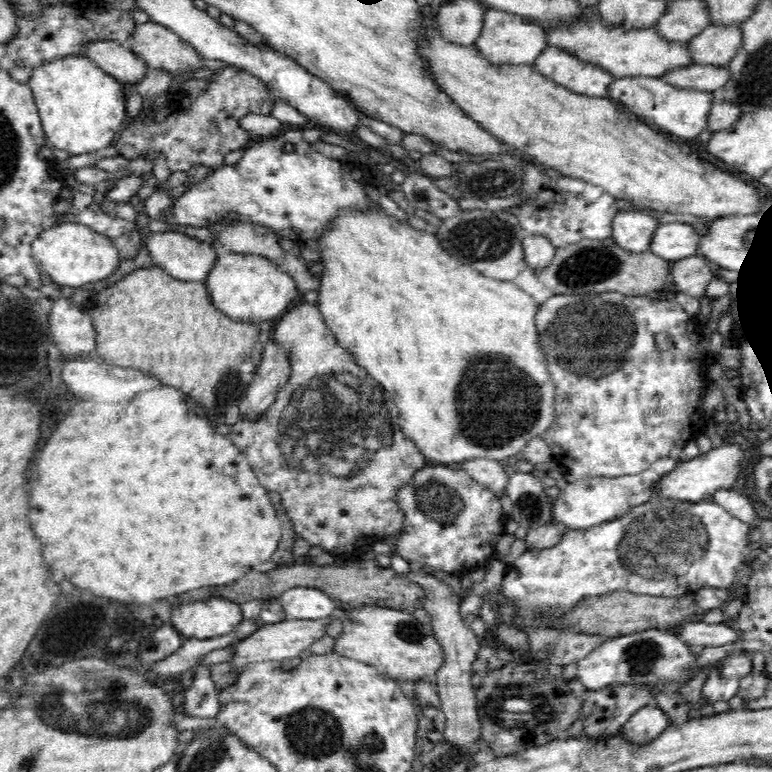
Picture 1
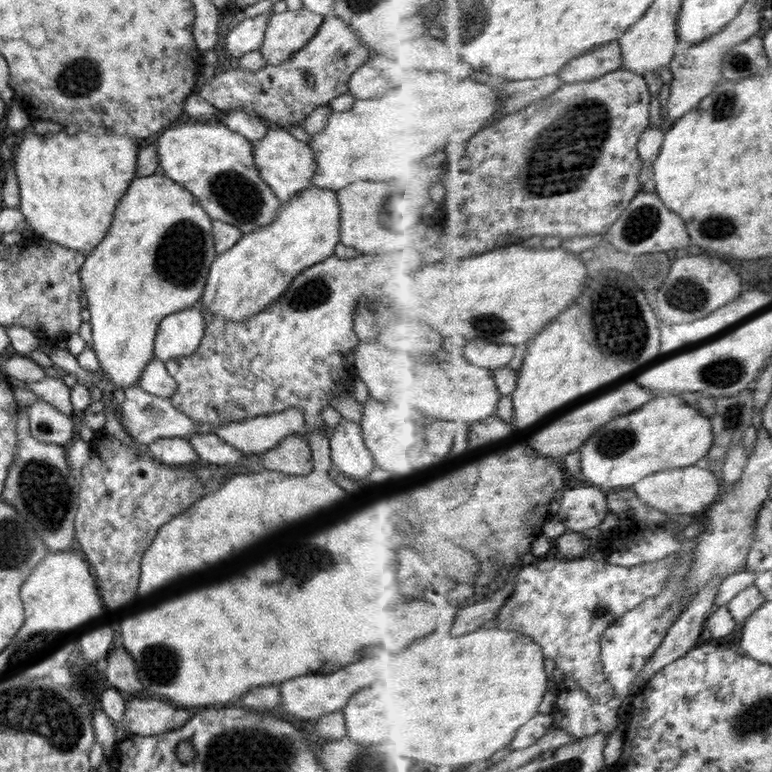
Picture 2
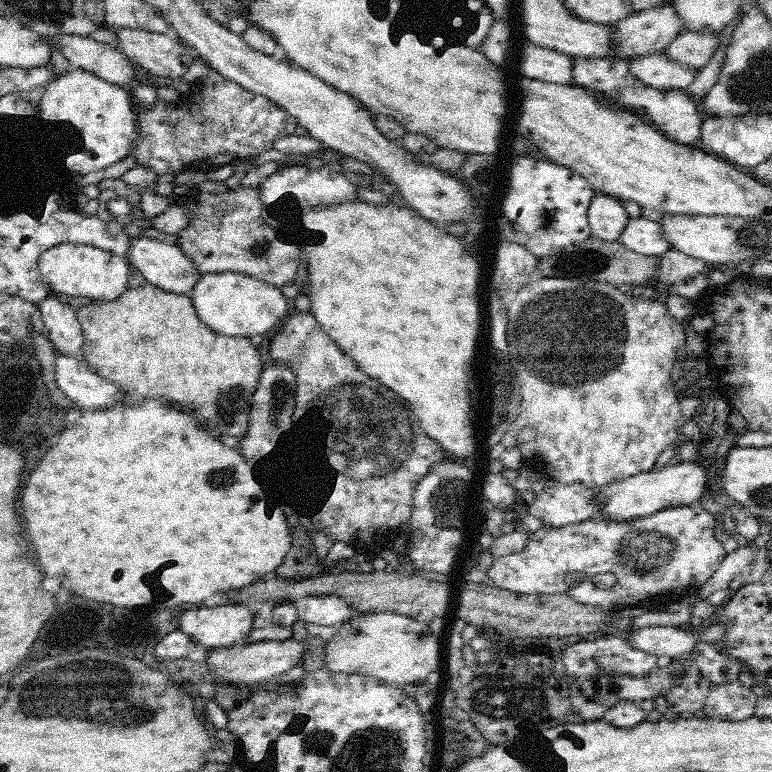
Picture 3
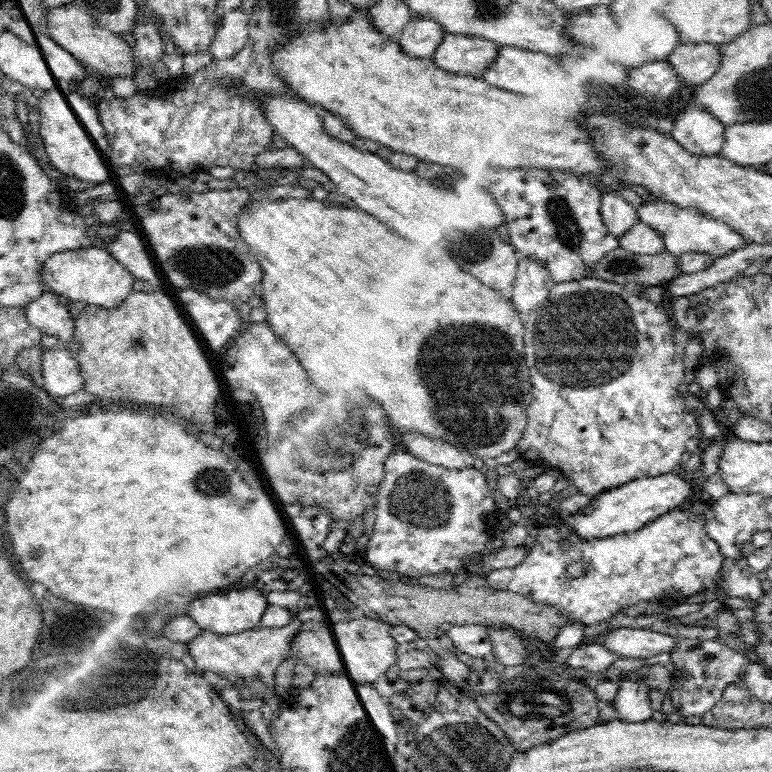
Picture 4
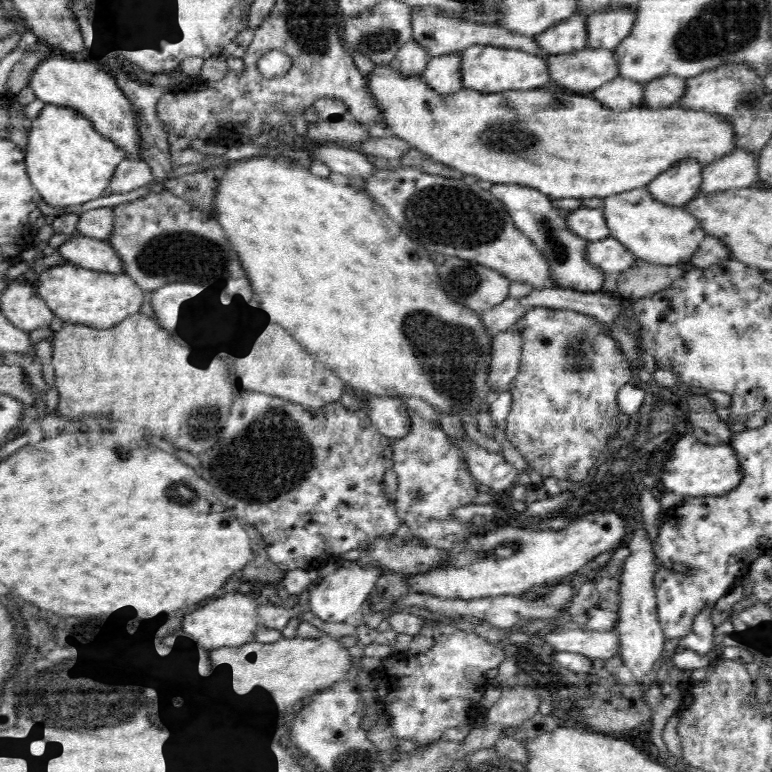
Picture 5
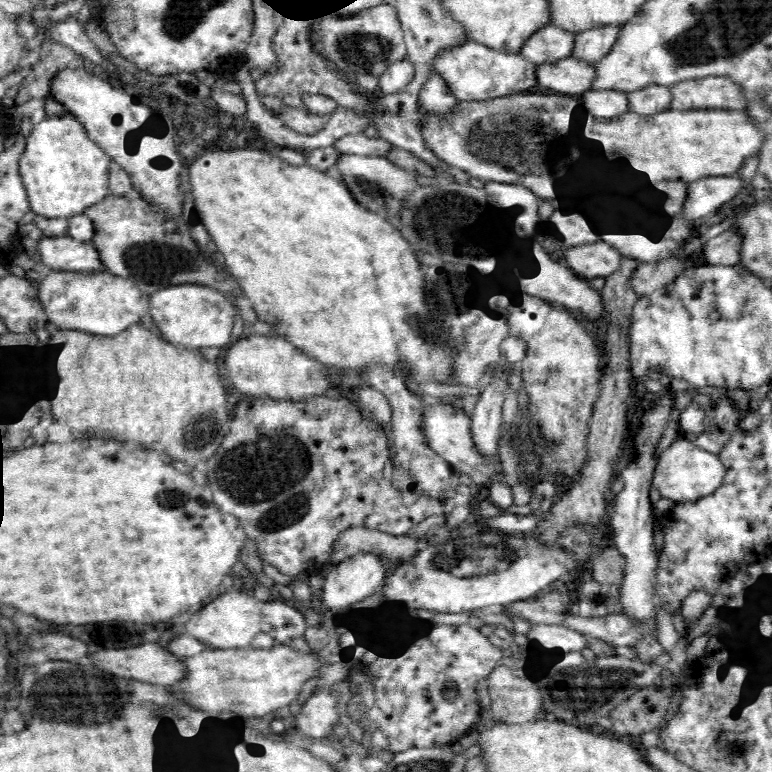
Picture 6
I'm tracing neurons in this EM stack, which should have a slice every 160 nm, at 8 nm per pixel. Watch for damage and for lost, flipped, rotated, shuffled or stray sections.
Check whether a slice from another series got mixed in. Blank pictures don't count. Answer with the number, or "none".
2

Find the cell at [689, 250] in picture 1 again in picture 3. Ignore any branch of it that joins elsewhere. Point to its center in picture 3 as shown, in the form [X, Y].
[650, 237]

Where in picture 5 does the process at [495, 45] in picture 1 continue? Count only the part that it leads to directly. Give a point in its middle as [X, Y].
[444, 72]

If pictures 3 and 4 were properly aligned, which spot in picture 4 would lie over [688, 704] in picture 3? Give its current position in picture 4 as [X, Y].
[698, 704]

